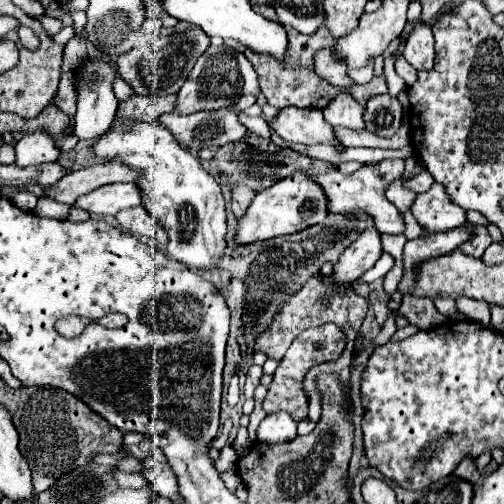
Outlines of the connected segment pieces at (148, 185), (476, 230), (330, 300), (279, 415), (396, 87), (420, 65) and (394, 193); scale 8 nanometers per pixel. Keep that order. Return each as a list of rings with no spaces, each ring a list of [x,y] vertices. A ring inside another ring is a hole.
[[[136,122],[128,128],[110,128],[94,144],[94,152],[106,158],[122,158],[128,166],[144,170],[144,176],[138,180],[142,186],[142,204],[144,208],[154,206],[158,210],[158,222],[170,236],[166,248],[168,258],[198,270],[214,270],[224,260],[228,220],[222,188],[202,168],[198,158],[184,150],[160,122]]]
[[[466,222],[466,230],[470,232],[470,238],[466,242],[462,242],[458,246],[458,250],[462,250],[464,254],[470,254],[470,256],[476,256],[480,258],[484,254],[484,250],[492,244],[492,238],[488,234],[488,230],[480,224],[470,224]]]
[[[314,274],[310,276],[310,280],[298,290],[294,292],[282,306],[280,306],[280,312],[276,314],[276,318],[272,320],[272,324],[260,332],[256,336],[256,342],[254,342],[254,350],[262,350],[268,354],[268,358],[274,358],[274,360],[282,360],[284,352],[288,350],[288,346],[292,344],[292,340],[296,338],[296,334],[300,334],[302,330],[306,330],[308,326],[322,326],[326,322],[334,322],[336,326],[340,326],[346,336],[348,336],[348,342],[356,338],[356,332],[358,328],[362,326],[362,320],[368,312],[368,300],[358,296],[354,292],[352,286],[344,288],[344,286],[336,286],[332,284],[332,276],[322,276],[322,274]]]
[[[274,412],[266,416],[258,428],[258,440],[262,442],[270,440],[272,444],[280,444],[292,440],[294,436],[296,436],[296,422],[288,418],[286,412]]]
[[[391,55],[384,59],[384,75],[386,77],[388,93],[390,96],[397,97],[405,87],[405,82],[395,71],[395,60]]]
[[[418,22],[404,44],[404,58],[416,68],[416,70],[434,70],[434,36],[432,28],[428,24]]]
[[[402,180],[392,182],[392,186],[388,186],[386,194],[388,194],[388,200],[390,200],[394,206],[398,206],[398,210],[400,210],[402,214],[406,212],[406,208],[410,208],[410,204],[414,202],[414,196],[416,196],[412,190],[406,190],[406,188],[402,186]]]

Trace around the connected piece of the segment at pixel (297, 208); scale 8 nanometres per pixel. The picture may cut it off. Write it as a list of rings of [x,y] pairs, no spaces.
[[[296,170],[292,176],[280,180],[264,192],[258,192],[248,212],[238,218],[238,242],[250,244],[256,240],[268,240],[300,232],[308,226],[324,222],[328,216],[328,196],[322,186],[312,178],[308,170]]]

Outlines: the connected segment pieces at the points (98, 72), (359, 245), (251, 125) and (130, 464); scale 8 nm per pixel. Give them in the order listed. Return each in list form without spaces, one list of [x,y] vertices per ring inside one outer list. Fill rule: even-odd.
[[[92,58],[80,72],[78,72],[78,112],[76,112],[76,126],[74,134],[78,140],[96,140],[102,136],[114,120],[114,112],[118,106],[116,96],[112,94],[112,80],[114,80],[114,70],[100,62],[98,58]]]
[[[368,226],[354,244],[350,244],[340,260],[334,264],[334,278],[340,282],[354,282],[366,270],[370,270],[382,256],[382,232],[376,226]]]
[[[238,112],[238,116],[246,122],[244,126],[248,126],[248,130],[252,132],[252,134],[256,134],[256,136],[260,136],[260,138],[266,138],[266,140],[272,140],[272,130],[270,130],[270,126],[268,126],[268,122],[260,116],[260,118],[248,118],[248,116],[244,116],[242,112]]]
[[[126,457],[120,460],[117,464],[117,468],[125,472],[140,472],[141,473],[142,471],[141,462],[138,459],[133,457]]]

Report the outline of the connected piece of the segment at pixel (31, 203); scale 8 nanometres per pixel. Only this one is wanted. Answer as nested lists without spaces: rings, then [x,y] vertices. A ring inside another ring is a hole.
[[[20,190],[20,192],[14,192],[14,196],[12,196],[12,202],[18,206],[18,208],[22,208],[22,210],[34,210],[36,208],[36,196],[32,194],[32,192],[28,192],[28,190]]]

